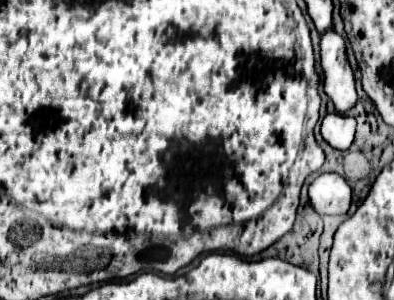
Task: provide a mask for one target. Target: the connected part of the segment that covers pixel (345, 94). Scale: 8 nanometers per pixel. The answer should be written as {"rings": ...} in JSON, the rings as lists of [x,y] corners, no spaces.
{"rings":[[[333,30],[321,34],[321,66],[325,74],[325,94],[341,114],[347,114],[359,102],[359,96],[355,76],[345,54],[345,42]]]}

